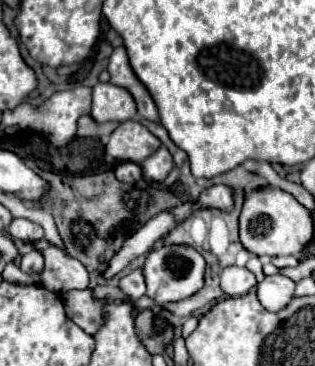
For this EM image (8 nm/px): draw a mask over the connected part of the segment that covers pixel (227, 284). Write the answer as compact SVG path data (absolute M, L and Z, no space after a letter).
M231 265L231 267L225 267L221 273L221 289L229 297L241 297L249 293L255 285L257 285L255 275L249 269Z

